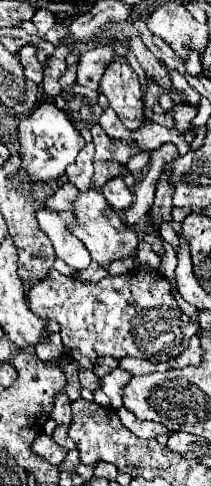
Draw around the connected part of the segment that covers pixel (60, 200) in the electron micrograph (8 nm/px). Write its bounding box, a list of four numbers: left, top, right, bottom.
[46,183,78,211]

